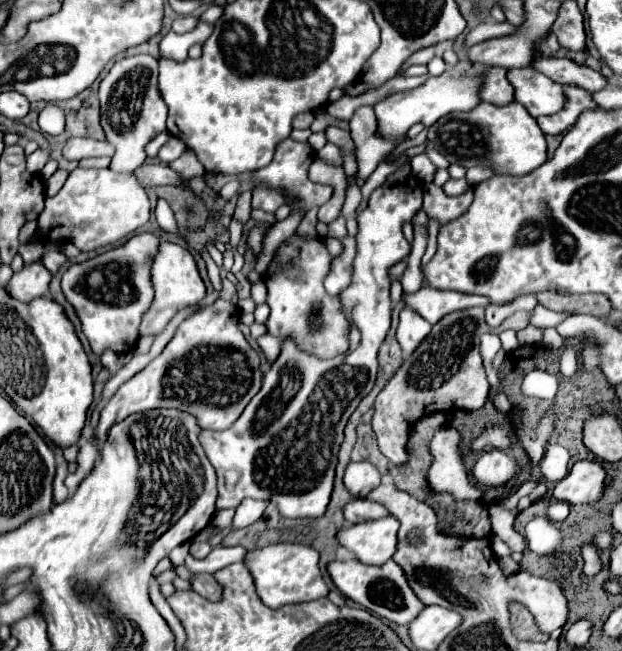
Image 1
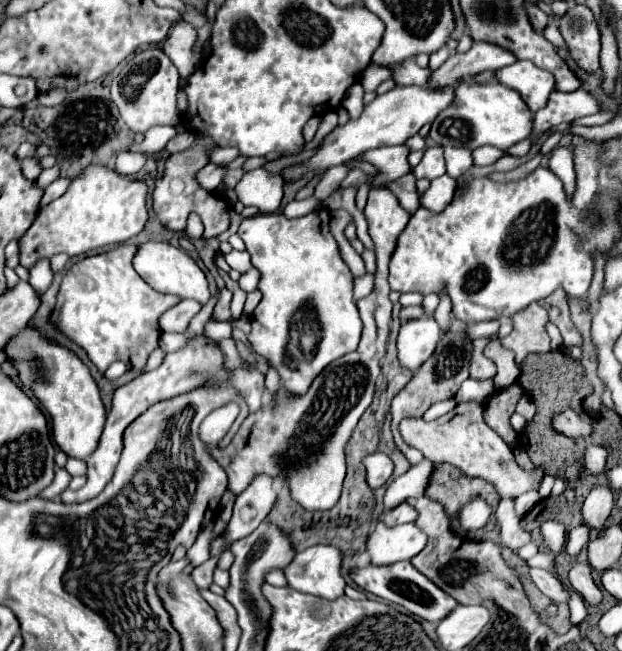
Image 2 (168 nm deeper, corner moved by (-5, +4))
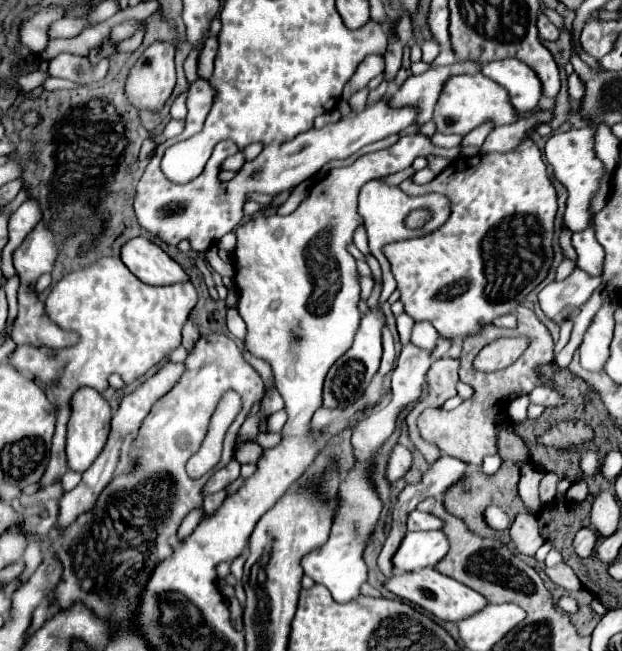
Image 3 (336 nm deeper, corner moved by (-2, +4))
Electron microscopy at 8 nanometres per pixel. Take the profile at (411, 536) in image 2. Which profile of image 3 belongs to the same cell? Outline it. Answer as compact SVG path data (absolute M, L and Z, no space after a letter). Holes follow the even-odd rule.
M407 532L393 564L395 572L415 572L421 568L435 568L435 562L443 560L449 550L447 536L443 532Z

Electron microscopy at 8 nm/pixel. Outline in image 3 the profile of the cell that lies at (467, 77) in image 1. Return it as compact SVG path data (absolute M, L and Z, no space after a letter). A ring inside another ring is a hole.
M199 78L191 84L191 88L187 92L187 110L189 112L185 118L185 130L179 136L165 140L163 144L159 144L155 148L155 156L147 164L147 168L137 184L137 194L135 194L135 202L133 202L137 222L147 232L151 232L153 236L157 236L159 240L163 240L169 246L177 246L181 240L189 240L189 244L195 252L207 252L213 244L217 244L217 240L221 236L225 236L227 232L231 232L239 226L239 222L243 218L243 206L247 202L247 194L253 194L253 192L279 194L287 188L295 188L303 180L311 178L325 162L335 160L335 158L339 158L339 160L349 158L365 144L371 144L389 134L397 134L397 132L405 130L407 126L415 124L415 118L417 118L415 108L391 110L385 100L379 100L379 102L367 106L359 114L343 116L335 124L327 124L323 128L311 128L303 134L297 134L295 138L291 138L287 142L271 142L271 146L265 146L263 152L255 160L245 162L245 166L229 182L219 180L219 170L221 170L221 163L235 154L238 147L230 140L221 141L215 146L211 157L205 164L205 172L201 172L199 178L195 178L187 184L173 184L165 178L165 174L159 168L161 156L171 144L191 138L193 134L201 132L203 122L213 106L213 98L215 98L215 90L213 90L213 86L209 86L207 80Z

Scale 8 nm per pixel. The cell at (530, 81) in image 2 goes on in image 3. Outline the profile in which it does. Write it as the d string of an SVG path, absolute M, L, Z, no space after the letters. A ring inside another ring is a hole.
M507 58L507 60L485 64L481 72L507 90L511 98L511 106L519 114L535 110L541 98L541 82L527 64L515 58Z

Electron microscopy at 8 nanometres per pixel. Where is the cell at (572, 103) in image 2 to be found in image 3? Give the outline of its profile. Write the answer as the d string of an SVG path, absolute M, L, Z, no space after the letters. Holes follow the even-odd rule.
M539 112L539 114L531 114L529 118L521 118L513 124L505 124L505 126L497 126L487 140L481 146L481 152L509 152L513 148L517 148L517 144L529 136L531 132L535 132L535 128L543 122L549 120L551 114L549 112Z

